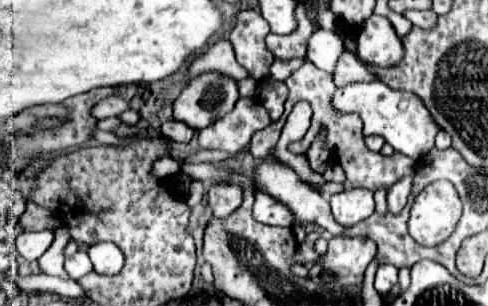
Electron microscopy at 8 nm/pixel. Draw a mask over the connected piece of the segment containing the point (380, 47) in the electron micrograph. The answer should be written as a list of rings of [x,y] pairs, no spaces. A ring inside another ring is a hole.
[[[371,16],[357,34],[359,58],[375,66],[395,66],[403,58],[401,38],[395,34],[391,22],[383,16]]]

